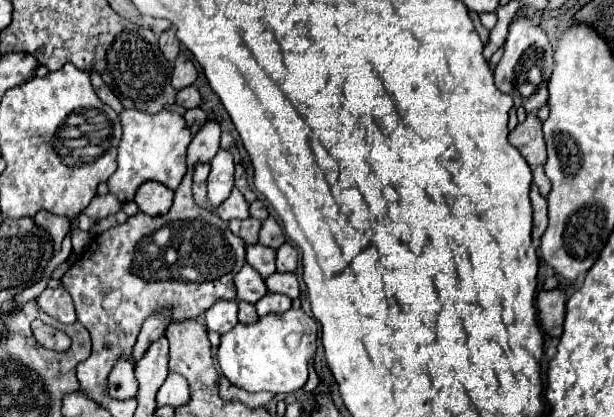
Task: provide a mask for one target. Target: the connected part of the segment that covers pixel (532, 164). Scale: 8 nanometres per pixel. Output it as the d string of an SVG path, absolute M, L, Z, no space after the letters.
M527 114L527 120L523 124L517 124L517 128L509 134L509 142L523 154L527 160L531 172L533 172L533 184L539 188L541 196L547 196L551 186L543 172L543 166L547 162L547 150L543 140L541 122L535 114Z

